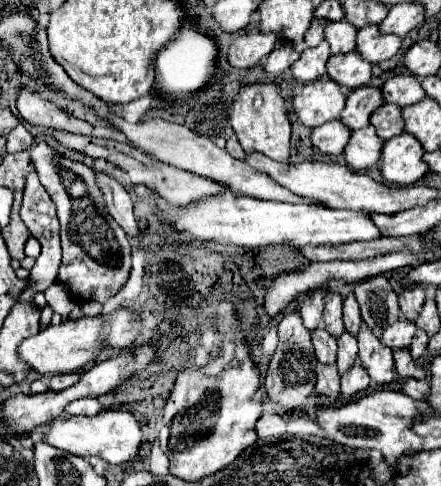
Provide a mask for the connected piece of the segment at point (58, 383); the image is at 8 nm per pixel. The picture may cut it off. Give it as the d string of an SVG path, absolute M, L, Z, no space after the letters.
M70 372L70 374L54 374L52 378L50 378L50 390L56 390L56 392L60 392L60 390L64 390L64 388L70 388L72 384L76 384L80 380L80 374L78 372Z

